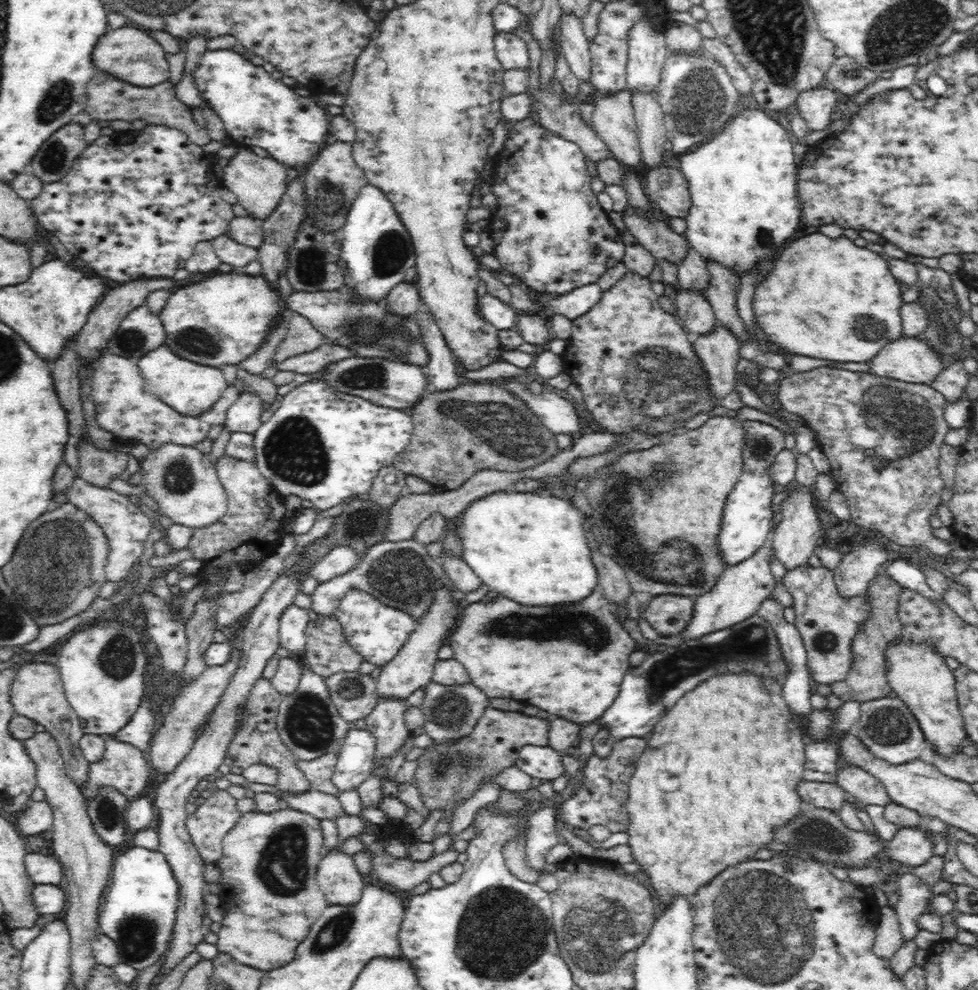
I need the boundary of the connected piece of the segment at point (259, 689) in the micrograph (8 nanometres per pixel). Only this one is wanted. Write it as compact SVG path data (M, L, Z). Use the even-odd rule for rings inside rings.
M263 678L258 680L247 698L251 716L246 719L245 725L240 727L233 736L227 748L223 763L230 766L232 774L242 775L245 770L256 763L264 763L278 770L278 784L276 785L282 793L294 796L294 794L313 791L311 782L297 768L296 756L283 743L278 734L275 719L278 716L278 708L281 706L283 696L276 692L270 680Z

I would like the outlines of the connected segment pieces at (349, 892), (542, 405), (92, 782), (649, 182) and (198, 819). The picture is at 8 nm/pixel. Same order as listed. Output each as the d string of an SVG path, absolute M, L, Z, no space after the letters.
M338 846L326 850L316 869L320 890L333 905L354 906L363 894L363 876L353 857Z
M510 382L506 388L513 396L524 400L542 424L553 433L573 435L577 432L599 432L594 423L580 414L574 400L558 391L532 396L528 392L522 392L522 386L518 382Z
M104 735L104 742L105 753L103 757L95 763L90 763L89 784L84 789L80 789L83 799L86 803L92 802L100 794L100 788L107 787L118 791L122 796L138 797L146 786L149 775L153 772L146 753L139 747L132 746L131 743L116 739L114 735Z
M659 166L646 172L645 194L672 218L686 218L693 206L688 181L680 168Z
M215 789L205 794L202 804L188 815L186 828L201 860L215 863L223 850L223 840L241 817L237 799L228 790Z

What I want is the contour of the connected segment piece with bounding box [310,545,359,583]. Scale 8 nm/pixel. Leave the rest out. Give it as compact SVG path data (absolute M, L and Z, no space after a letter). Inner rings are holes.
M336 545L316 566L310 575L319 582L330 581L331 578L346 574L347 570L358 563L358 553L350 545Z

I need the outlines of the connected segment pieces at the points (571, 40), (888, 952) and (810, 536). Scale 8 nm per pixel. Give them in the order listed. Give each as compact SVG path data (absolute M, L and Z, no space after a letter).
M564 14L560 18L560 25L562 25L562 52L572 74L580 83L591 84L590 43L584 37L582 20L571 14Z
M886 907L880 912L876 934L871 950L876 956L889 959L898 950L904 938L898 916L891 907Z
M808 492L794 494L790 502L784 504L784 518L780 520L770 534L772 536L772 546L775 549L776 558L784 565L788 571L807 564L808 558L812 556L814 547L822 536L822 526L818 522L818 512L814 508L812 496Z

